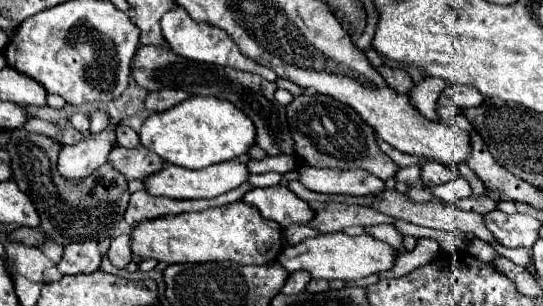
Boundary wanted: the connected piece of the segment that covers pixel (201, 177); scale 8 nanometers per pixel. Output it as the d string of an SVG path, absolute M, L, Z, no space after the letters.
M232 159L232 161L216 163L206 169L198 169L198 171L190 171L190 169L184 169L178 165L168 165L162 171L146 177L144 183L146 183L146 191L150 195L166 195L172 199L212 199L212 197L218 197L222 193L228 193L228 191L240 187L244 181L248 181L248 177L250 177L248 167L244 163Z

